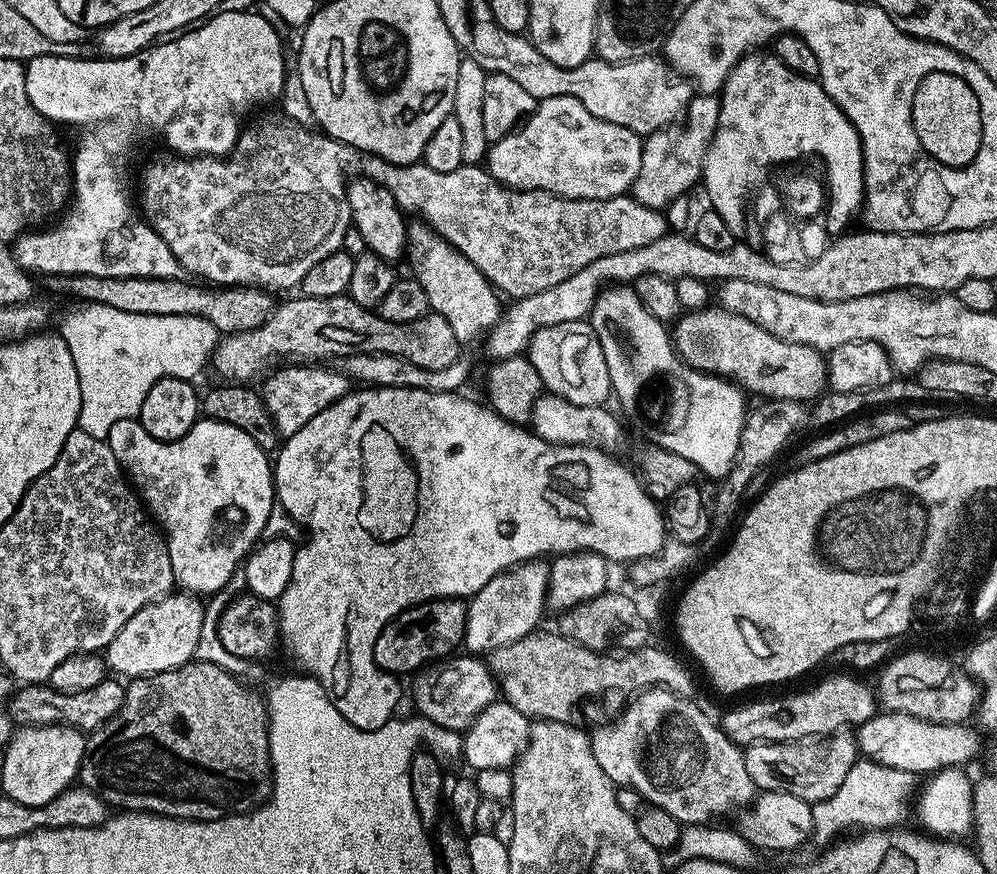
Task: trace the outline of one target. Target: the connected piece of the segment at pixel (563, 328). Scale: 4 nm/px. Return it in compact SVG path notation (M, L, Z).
M587 319L558 322L558 326L538 330L527 346L526 355L551 395L566 398L566 402L574 402L578 406L609 403L612 387L610 370L606 370L606 354L602 354L602 342L598 342Z

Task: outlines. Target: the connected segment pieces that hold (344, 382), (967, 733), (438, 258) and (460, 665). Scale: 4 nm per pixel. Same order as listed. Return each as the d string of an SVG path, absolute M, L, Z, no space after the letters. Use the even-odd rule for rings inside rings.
M296 362L292 368L280 368L262 387L262 395L266 410L270 410L270 418L274 418L274 426L281 437L287 438L298 434L314 414L322 414L326 406L338 402L350 391L350 380L343 371L328 366L309 366L304 362Z
M880 710L865 724L859 725L854 735L861 757L897 770L935 774L942 768L964 766L967 760L972 760L979 754L981 733L975 727L968 727L967 723L935 724L914 718L910 714Z
M415 223L408 224L406 261L412 267L411 279L416 280L422 290L426 290L429 309L450 322L461 345L468 346L471 340L479 336L480 339L487 337L488 331L500 320L502 311L497 289L480 273L478 266L470 262L470 258L450 246L450 242L446 242L446 238L438 235L429 224Z
M453 655L451 658L441 659L439 662L425 667L415 677L415 679L417 678L416 708L420 711L417 713L423 719L431 720L438 728L449 730L467 729L475 717L488 704L497 699L498 685L487 663L475 655L463 655Z

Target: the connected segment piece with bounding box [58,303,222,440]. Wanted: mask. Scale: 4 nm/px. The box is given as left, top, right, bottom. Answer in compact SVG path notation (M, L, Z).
M81 303L78 308L72 308L60 320L60 328L58 334L66 342L66 346L70 346L70 354L74 358L74 370L78 370L78 386L82 386L82 410L78 421L78 428L86 431L91 437L107 440L110 434L110 426L114 426L114 422L122 422L123 420L137 419L142 410L142 402L146 402L146 394L150 394L150 386L154 386L154 382L158 382L162 378L182 378L183 380L195 381L196 375L203 368L207 369L210 359L216 349L216 345L220 343L222 334L218 329L202 316L179 316L178 314L126 314L122 310L114 310L114 306L102 306L101 304Z

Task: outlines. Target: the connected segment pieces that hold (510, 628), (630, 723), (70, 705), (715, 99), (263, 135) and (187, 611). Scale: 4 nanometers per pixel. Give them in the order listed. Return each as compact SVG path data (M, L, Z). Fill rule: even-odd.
M544 558L515 564L513 568L507 568L490 578L482 590L470 597L467 601L468 617L462 641L469 653L487 654L510 642L518 642L518 638L541 627L540 619L546 613L548 598L548 565L549 561Z
M663 686L643 689L627 704L628 709L617 720L602 725L590 736L594 758L598 758L598 766L606 770L613 784L632 789L649 805L666 810L684 826L707 825L716 820L715 816L735 813L752 803L758 789L750 774L746 774L741 745L735 744L723 727L717 721L715 724L698 705L691 704L681 693L671 692Z
M105 678L90 690L78 690L78 694L59 692L47 682L25 683L13 691L12 698L8 702L8 712L12 715L13 721L20 726L64 724L67 728L76 728L87 734L101 728L124 704L125 685L119 682L121 683L116 678Z
M696 94L688 103L688 109L684 112L679 126L669 126L651 132L644 140L642 166L630 189L632 199L647 208L664 210L667 209L667 204L674 203L683 192L690 191L695 184L697 187L704 174L704 156L708 152L712 135L716 133L719 114L719 95Z
M277 114L277 116L260 116L252 125L245 127L236 139L232 151L223 158L215 156L194 156L185 158L179 154L167 154L161 160L152 160L144 168L140 176L140 192L138 188L138 208L148 225L170 246L174 258L178 258L181 269L194 272L201 281L211 282L216 286L255 286L265 290L277 290L276 288L295 289L310 274L313 266L318 266L322 258L330 258L330 254L341 251L345 247L344 239L353 227L350 214L350 202L348 201L348 184L344 180L344 167L354 157L353 149L347 144L341 144L333 140L331 136L325 136L319 130L313 130L306 125L291 120L290 117Z
M172 592L154 603L148 603L122 626L122 630L105 648L105 663L113 673L118 672L117 675L128 676L127 678L148 676L150 673L162 673L188 664L194 658L196 646L198 646L204 607L205 603L197 595L185 592Z

